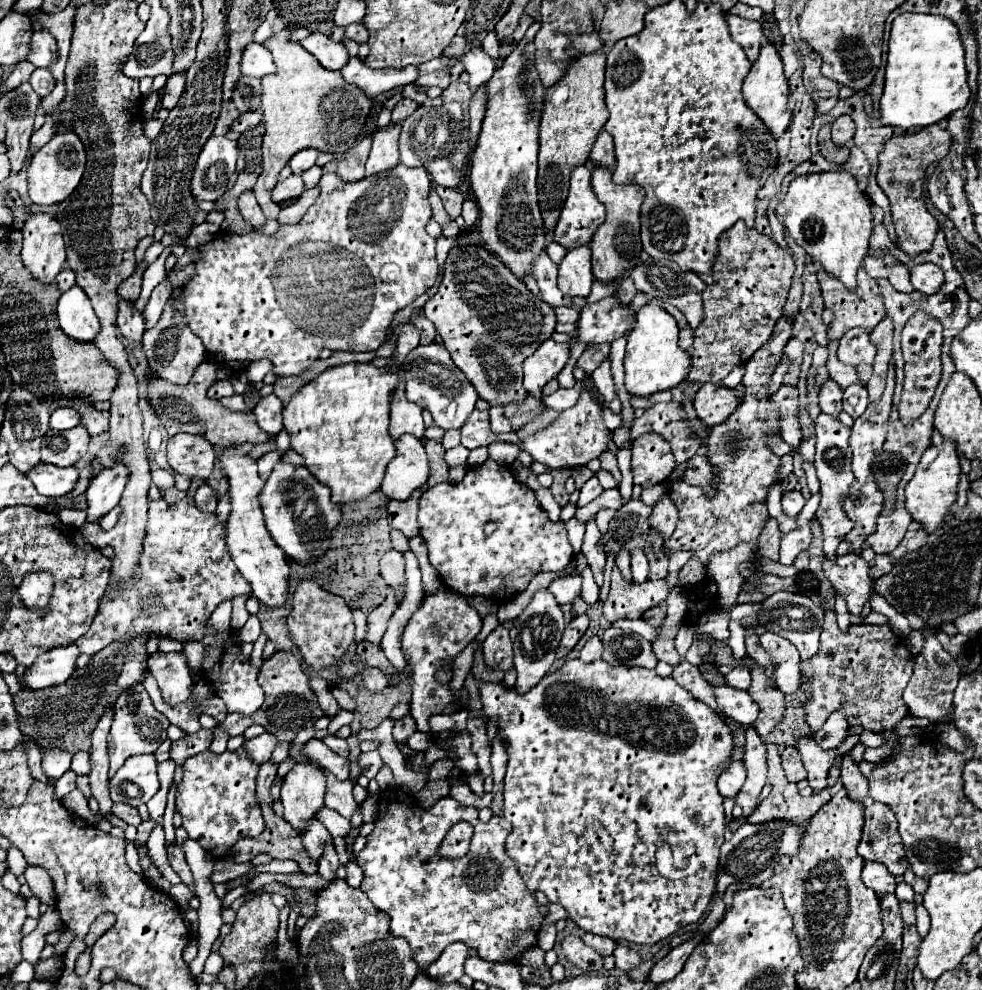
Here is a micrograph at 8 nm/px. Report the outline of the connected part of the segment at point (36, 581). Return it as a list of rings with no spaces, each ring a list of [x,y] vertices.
[[[38,572],[38,574],[28,574],[20,586],[20,596],[24,600],[24,604],[32,610],[38,610],[38,608],[44,608],[48,604],[48,598],[50,598],[50,588],[52,588],[52,578],[44,572]]]

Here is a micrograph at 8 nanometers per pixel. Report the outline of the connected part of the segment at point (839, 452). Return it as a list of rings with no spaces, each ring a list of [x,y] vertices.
[[[820,412],[816,418],[816,460],[814,460],[814,468],[820,480],[820,506],[816,510],[816,520],[822,528],[822,536],[824,536],[824,554],[826,556],[834,556],[838,544],[846,538],[846,534],[854,528],[854,522],[850,522],[850,518],[846,518],[846,510],[842,510],[842,498],[846,498],[846,490],[850,490],[850,482],[854,482],[854,474],[850,470],[850,462],[852,462],[852,452],[848,446],[848,438],[850,438],[850,428],[840,424],[834,416]]]

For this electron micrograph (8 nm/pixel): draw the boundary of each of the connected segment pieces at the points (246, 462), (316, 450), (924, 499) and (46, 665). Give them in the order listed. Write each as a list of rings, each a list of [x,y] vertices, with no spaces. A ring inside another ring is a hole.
[[[228,446],[220,450],[220,466],[230,482],[228,494],[230,494],[232,512],[226,524],[228,530],[226,544],[230,556],[238,566],[238,570],[242,572],[242,576],[250,582],[252,594],[266,606],[280,606],[286,600],[288,562],[286,562],[286,554],[278,548],[278,544],[272,540],[272,536],[264,526],[262,510],[258,504],[258,494],[264,486],[264,480],[258,476],[256,460],[250,458],[250,454],[242,454],[240,446]]]
[[[350,362],[324,370],[316,380],[298,390],[284,406],[284,428],[290,434],[290,448],[304,458],[306,468],[316,476],[316,480],[332,490],[334,504],[356,504],[380,490],[386,464],[396,456],[394,440],[388,434],[390,392],[394,390],[396,380],[398,378],[392,372],[374,368],[372,364]]]
[[[944,438],[942,446],[930,444],[920,458],[916,474],[904,488],[906,510],[912,514],[914,520],[922,524],[926,532],[934,532],[942,526],[944,514],[950,510],[950,506],[956,500],[958,480],[960,480],[960,460],[956,456],[956,444],[950,438]]]
[[[66,644],[66,646],[56,646],[48,652],[44,652],[32,668],[24,672],[24,684],[32,690],[40,688],[50,688],[66,682],[70,674],[76,670],[76,660],[78,660],[78,644]]]

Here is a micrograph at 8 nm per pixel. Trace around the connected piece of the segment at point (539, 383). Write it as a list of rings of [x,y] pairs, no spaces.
[[[552,338],[540,344],[540,348],[526,358],[524,366],[524,388],[528,394],[534,398],[542,398],[542,388],[548,380],[556,378],[558,372],[564,368],[568,360],[570,346],[568,344],[558,344]]]

